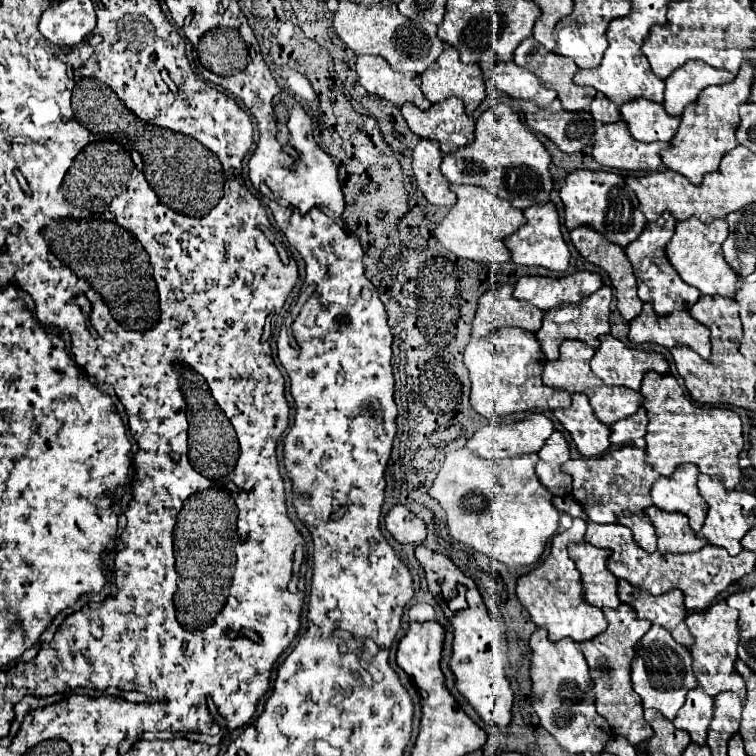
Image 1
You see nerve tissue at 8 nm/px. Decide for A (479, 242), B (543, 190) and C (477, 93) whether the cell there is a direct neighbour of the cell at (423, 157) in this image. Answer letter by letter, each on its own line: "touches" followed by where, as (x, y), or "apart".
A: touches (453, 192)
B: touches (442, 172)
C: apart

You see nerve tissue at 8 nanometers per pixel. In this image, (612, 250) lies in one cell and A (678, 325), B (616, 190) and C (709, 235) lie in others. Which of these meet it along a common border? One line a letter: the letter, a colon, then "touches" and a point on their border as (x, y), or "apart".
A: touches (636, 316)
B: touches (600, 235)
C: apart

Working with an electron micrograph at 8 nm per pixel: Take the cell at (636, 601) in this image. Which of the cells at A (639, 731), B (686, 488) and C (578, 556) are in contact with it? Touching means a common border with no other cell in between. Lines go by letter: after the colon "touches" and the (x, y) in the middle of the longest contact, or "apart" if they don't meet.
A: touches (636, 614)
B: apart
C: touches (617, 593)

